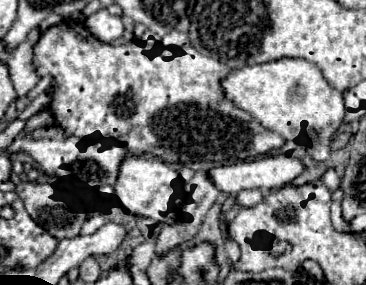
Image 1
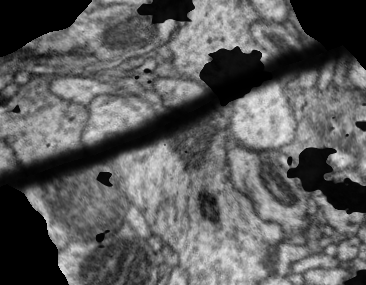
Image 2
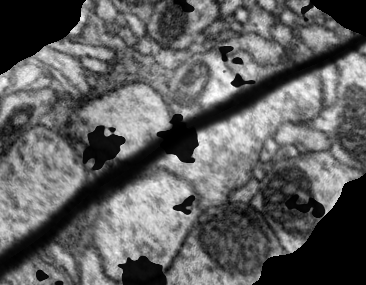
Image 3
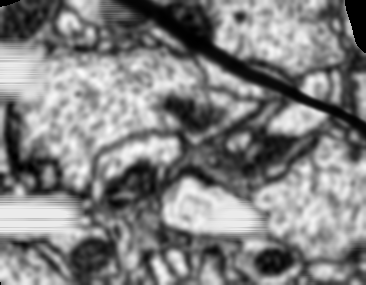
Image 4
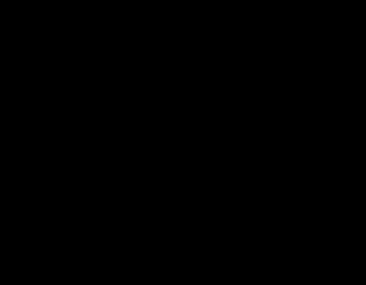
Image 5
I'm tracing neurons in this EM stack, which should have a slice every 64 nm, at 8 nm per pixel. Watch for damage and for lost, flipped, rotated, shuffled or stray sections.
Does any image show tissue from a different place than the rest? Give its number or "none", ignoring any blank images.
none

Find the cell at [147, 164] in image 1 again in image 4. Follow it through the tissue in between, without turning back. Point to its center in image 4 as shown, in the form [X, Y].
[195, 205]

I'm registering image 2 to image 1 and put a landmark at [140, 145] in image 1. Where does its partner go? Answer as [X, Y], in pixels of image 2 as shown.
[222, 152]

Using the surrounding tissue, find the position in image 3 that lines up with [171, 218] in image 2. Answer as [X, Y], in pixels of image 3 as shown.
[239, 146]

